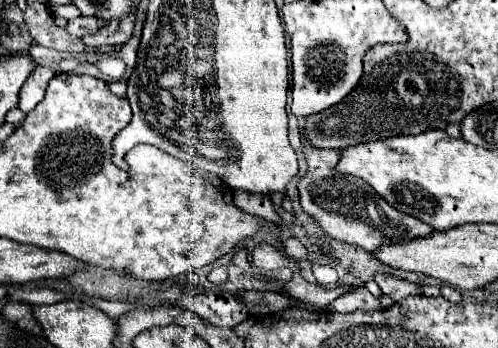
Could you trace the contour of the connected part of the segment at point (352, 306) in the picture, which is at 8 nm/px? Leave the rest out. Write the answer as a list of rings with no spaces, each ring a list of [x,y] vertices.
[[[356,286],[352,292],[344,294],[342,298],[330,304],[330,310],[336,312],[356,312],[356,310],[380,310],[380,300],[374,298],[366,286]]]

